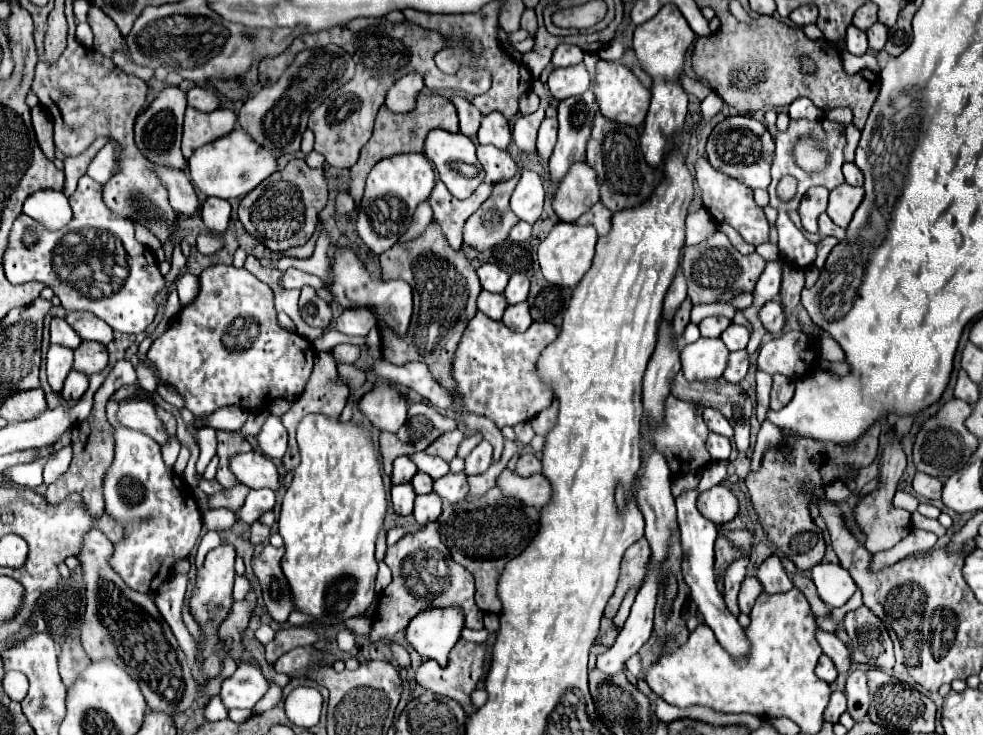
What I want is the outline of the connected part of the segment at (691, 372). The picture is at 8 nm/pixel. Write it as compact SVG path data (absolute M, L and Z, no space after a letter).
M697 339L681 351L681 369L689 381L717 379L729 361L729 349L721 339Z

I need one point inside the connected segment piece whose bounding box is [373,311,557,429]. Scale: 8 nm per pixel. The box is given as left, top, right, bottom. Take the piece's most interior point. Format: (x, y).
(495, 369)

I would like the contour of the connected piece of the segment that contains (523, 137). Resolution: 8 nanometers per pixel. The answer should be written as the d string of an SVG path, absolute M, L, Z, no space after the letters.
M546 98L541 99L539 109L531 115L519 115L515 119L513 125L513 141L519 147L521 153L525 155L533 155L535 153L535 137L537 137L537 129L546 115L546 109L549 106Z

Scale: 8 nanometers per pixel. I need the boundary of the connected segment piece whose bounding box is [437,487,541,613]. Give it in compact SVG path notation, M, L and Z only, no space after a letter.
M491 487L481 497L469 497L459 503L443 501L443 513L437 519L439 537L451 551L455 563L463 565L475 577L475 603L481 611L501 613L501 601L497 597L497 581L505 565L517 557L539 533L541 509L527 507L515 497L505 495L499 487Z

